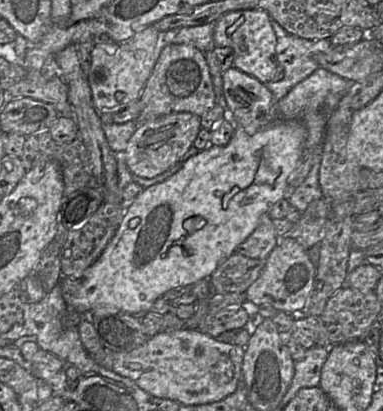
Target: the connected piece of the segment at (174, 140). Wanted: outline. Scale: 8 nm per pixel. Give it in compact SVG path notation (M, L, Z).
M175 112L155 117L139 124L123 152L125 163L132 174L154 178L176 164L193 145L201 129L201 118L189 112Z

